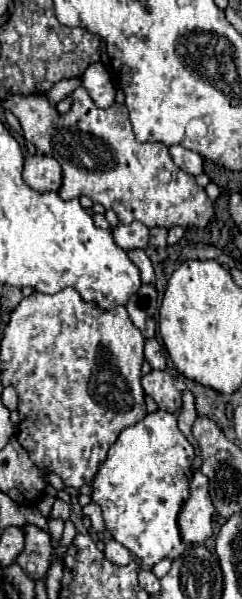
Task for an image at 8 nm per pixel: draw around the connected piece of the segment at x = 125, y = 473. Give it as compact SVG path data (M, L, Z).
M158 410L122 430L92 482L92 500L102 508L106 528L144 566L154 566L162 558L178 558L184 550L176 518L182 500L188 496L192 460L194 448L180 432L176 416Z

